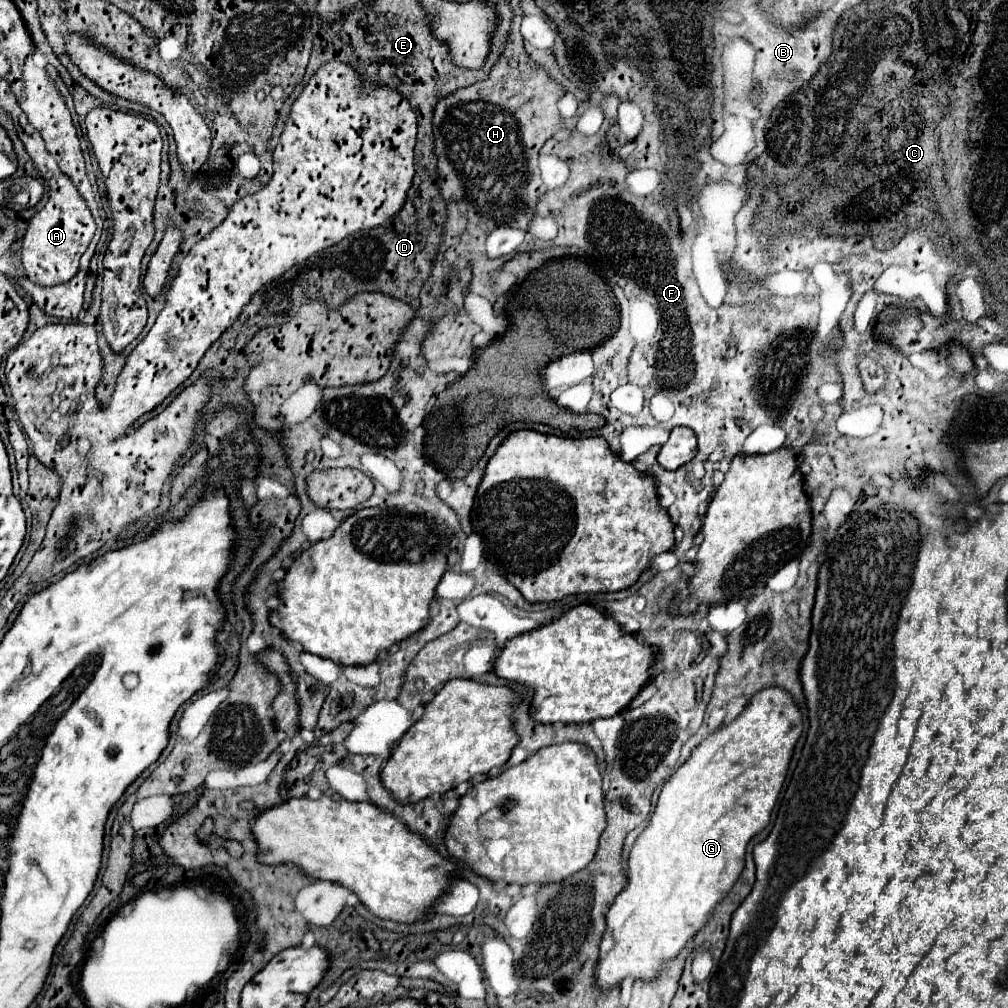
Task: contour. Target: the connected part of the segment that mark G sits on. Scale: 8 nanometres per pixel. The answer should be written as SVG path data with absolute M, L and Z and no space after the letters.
M770 687L756 693L734 721L708 735L692 751L688 761L666 781L648 827L640 833L630 851L628 883L606 913L606 931L594 969L596 989L610 991L620 987L628 977L644 983L658 979L662 967L672 963L702 931L714 907L740 877L748 841L768 825L800 735L802 715L794 699L784 689Z

